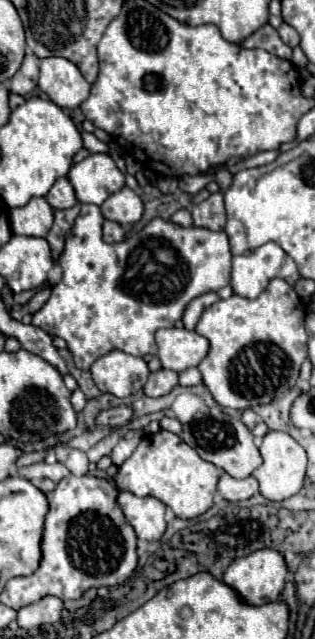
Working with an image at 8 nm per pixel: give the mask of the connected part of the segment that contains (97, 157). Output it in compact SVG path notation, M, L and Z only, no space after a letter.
M95 153L75 163L67 175L79 203L103 205L103 201L125 185L125 175L109 155Z

